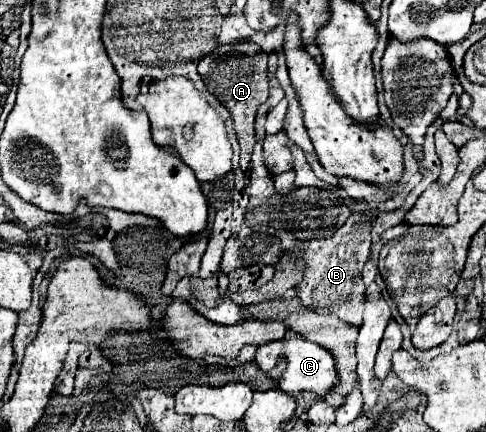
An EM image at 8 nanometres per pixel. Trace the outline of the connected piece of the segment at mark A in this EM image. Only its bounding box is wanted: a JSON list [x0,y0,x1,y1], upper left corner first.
[197,41,269,171]

